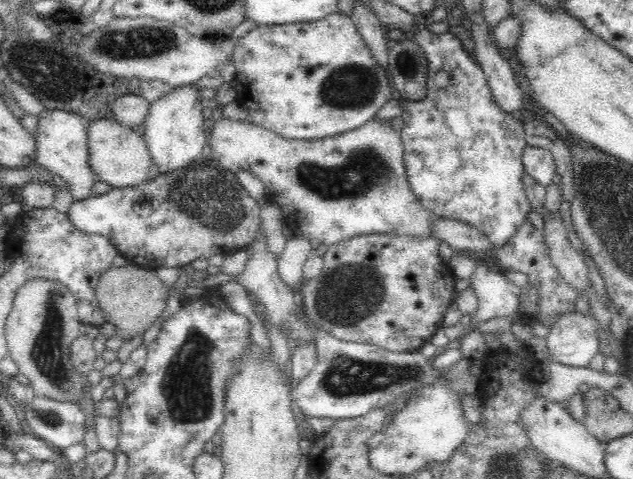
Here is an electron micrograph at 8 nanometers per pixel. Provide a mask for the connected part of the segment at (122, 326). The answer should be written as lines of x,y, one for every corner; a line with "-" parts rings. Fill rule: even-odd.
133,263
109,266
97,281
96,296
102,314
109,323
117,326
118,335
125,342
144,333
147,327
159,319
167,301
167,285
156,276
156,269
147,269

